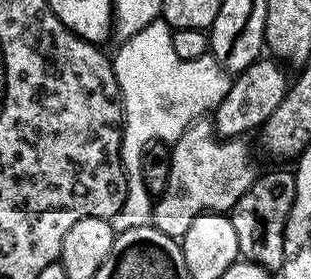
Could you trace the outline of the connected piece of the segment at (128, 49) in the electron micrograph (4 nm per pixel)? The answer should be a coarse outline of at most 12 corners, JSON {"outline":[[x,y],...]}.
{"outline":[[151,21],[112,70],[124,107],[128,194],[115,233],[152,220],[144,150],[211,114],[233,78],[209,55],[178,59]]}

